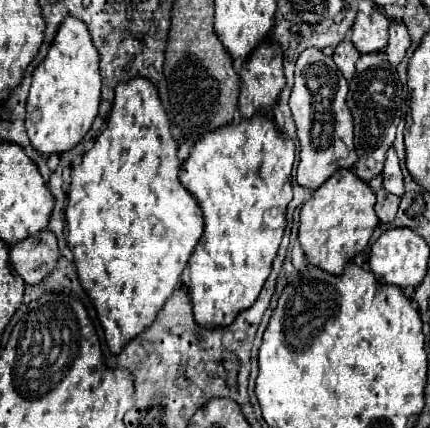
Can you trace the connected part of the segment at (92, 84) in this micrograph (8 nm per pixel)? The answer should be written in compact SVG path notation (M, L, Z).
M65 18L47 58L35 68L27 98L27 136L41 156L63 154L77 146L89 132L101 102L99 54L91 42L89 30L77 18Z

